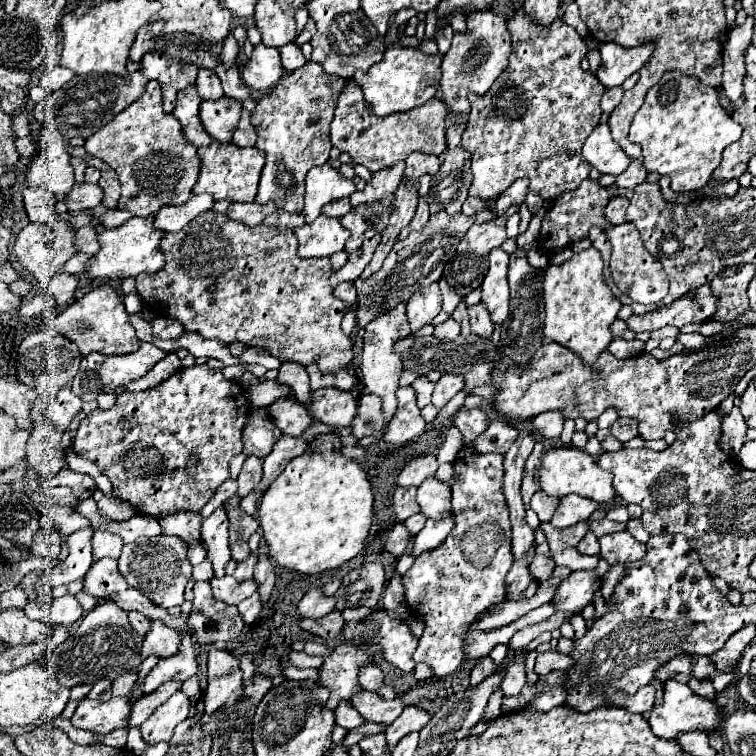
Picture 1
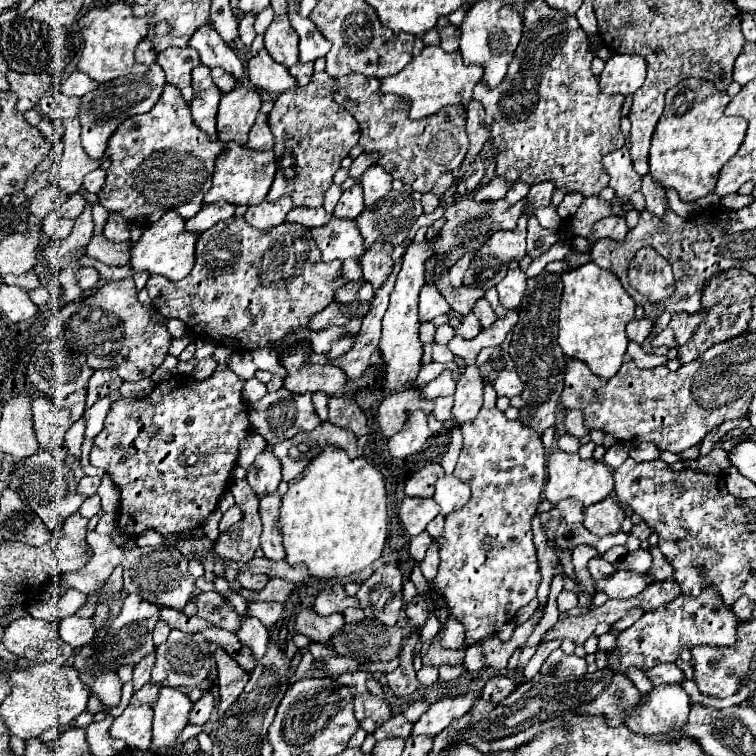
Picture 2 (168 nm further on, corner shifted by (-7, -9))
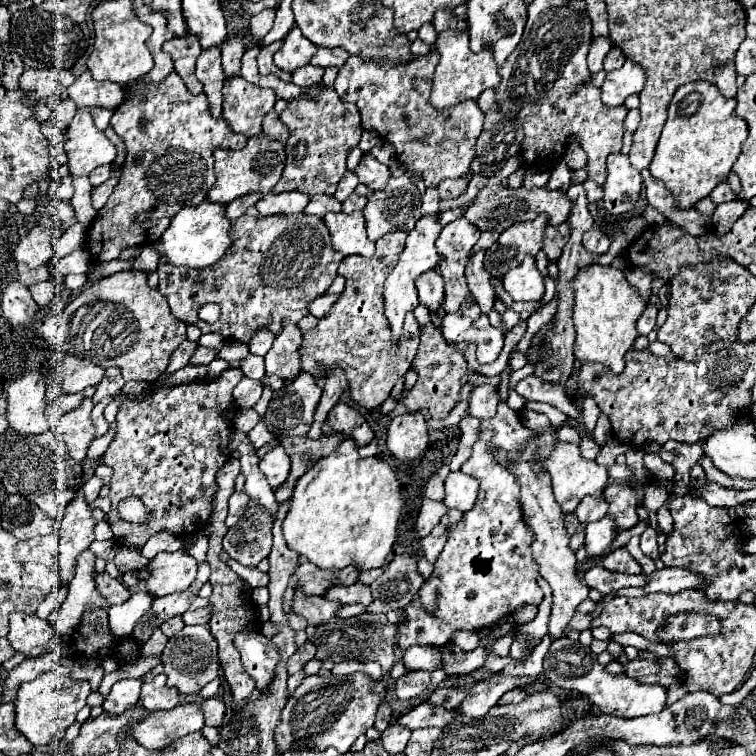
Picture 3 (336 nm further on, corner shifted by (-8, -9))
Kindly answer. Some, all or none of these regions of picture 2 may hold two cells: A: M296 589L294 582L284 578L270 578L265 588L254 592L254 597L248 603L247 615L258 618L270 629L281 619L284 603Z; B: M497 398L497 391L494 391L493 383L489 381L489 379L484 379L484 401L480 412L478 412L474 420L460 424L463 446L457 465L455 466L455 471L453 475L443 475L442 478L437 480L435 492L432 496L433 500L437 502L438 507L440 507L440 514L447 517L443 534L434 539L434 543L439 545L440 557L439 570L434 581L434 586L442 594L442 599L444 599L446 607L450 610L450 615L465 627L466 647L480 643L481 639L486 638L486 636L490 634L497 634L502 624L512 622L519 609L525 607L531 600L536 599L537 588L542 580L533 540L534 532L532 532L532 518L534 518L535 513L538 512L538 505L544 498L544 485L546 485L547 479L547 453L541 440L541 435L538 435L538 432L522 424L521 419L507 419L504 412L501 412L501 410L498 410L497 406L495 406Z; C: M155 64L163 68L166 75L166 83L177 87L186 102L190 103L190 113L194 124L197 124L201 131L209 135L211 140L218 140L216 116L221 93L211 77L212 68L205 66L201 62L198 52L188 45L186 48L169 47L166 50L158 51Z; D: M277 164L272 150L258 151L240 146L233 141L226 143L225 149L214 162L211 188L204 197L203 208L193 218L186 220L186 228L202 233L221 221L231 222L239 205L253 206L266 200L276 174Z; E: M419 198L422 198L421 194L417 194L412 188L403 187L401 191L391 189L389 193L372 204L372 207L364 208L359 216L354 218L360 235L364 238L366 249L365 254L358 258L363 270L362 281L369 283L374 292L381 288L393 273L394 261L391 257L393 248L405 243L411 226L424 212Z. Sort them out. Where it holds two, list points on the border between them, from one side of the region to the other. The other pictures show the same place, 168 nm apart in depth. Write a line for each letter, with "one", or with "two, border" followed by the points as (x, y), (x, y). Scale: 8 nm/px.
A: two, border (251, 601), (262, 600), (283, 603)
B: two, border (453, 475), (459, 477), (469, 487), (471, 494), (463, 507), (451, 511), (447, 516)
C: two, border (202, 63), (199, 63), (191, 71), (193, 98), (190, 103)
D: two, border (204, 203), (215, 203), (223, 200), (237, 206)
E: two, border (394, 246), (388, 241), (378, 240), (366, 249)

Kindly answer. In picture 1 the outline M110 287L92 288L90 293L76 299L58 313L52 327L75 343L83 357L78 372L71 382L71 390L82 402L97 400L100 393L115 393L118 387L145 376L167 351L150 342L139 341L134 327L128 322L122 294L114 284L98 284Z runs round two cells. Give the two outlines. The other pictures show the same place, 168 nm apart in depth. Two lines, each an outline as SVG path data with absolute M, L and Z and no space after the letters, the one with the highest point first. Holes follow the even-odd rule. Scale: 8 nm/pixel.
M98 284L110 287L92 288L90 293L76 299L58 313L52 321L52 327L59 334L65 335L71 343L75 343L82 355L95 353L104 355L124 355L137 351L139 339L134 327L128 322L128 313L124 309L122 294L114 284Z
M139 341L137 351L130 354L106 356L93 352L93 354L83 355L78 372L71 382L71 390L82 402L95 401L100 393L115 393L118 387L145 376L165 355L167 351L146 341Z

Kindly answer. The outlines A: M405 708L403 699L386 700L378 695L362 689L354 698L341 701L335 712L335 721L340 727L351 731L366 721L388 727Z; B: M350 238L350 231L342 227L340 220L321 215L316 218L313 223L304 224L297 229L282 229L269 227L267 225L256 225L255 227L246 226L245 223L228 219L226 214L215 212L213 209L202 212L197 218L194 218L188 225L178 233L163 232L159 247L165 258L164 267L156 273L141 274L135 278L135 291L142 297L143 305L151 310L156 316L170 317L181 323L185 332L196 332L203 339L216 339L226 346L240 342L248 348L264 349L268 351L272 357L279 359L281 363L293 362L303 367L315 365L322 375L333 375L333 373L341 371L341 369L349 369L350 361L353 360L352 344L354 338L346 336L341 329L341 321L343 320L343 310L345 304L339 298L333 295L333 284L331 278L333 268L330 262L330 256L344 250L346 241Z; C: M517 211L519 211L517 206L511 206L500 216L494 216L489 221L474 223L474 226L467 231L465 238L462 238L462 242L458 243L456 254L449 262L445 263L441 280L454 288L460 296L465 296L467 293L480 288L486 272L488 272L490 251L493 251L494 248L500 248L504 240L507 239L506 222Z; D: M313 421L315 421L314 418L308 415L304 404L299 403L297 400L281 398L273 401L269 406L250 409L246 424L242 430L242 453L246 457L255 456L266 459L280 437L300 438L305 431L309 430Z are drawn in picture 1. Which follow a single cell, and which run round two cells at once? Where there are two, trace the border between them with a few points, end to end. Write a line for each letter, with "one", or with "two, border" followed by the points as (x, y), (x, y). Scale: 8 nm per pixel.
A: two, border (347, 701), (356, 710), (366, 720)
B: two, border (293, 230), (292, 232), (297, 241), (296, 252), (301, 257), (329, 258)
C: one
D: two, border (269, 406), (269, 414), (283, 435)

